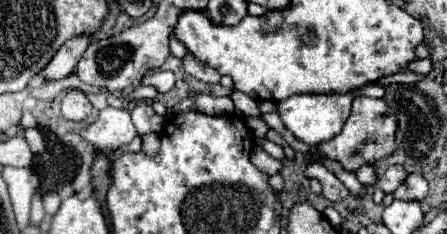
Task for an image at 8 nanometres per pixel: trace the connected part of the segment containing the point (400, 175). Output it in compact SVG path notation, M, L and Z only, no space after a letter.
M390 166L378 180L376 180L376 188L380 188L382 192L390 194L394 192L404 180L406 180L406 170L404 168L398 168L398 166Z

